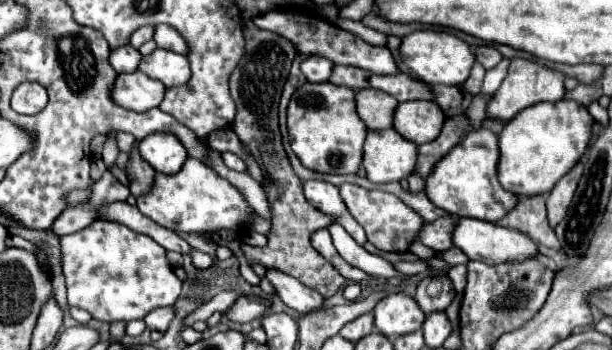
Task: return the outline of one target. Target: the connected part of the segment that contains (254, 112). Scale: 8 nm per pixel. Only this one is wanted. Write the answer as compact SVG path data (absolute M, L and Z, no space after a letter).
M251 20L245 22L243 36L245 36L245 54L229 78L231 96L237 106L233 132L251 150L251 154L263 168L265 172L263 190L271 204L271 230L267 234L267 244L263 248L245 246L243 252L249 256L251 262L259 260L263 266L275 266L277 270L283 270L295 276L305 286L317 290L323 298L331 298L335 292L339 292L345 286L345 280L327 260L323 260L313 250L311 234L319 228L329 228L335 222L335 218L319 212L305 200L303 182L293 172L293 166L283 150L281 132L279 132L277 108L279 108L285 80L289 76L291 62L297 56L297 50L291 42L287 42L287 38L279 34L271 34L267 30L259 30Z

